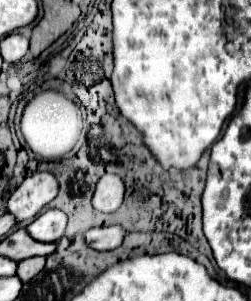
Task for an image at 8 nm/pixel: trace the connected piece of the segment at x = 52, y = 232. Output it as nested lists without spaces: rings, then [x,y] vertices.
[[[54,208],[40,214],[26,226],[28,234],[40,242],[58,242],[64,236],[64,228],[66,228],[66,214]]]

